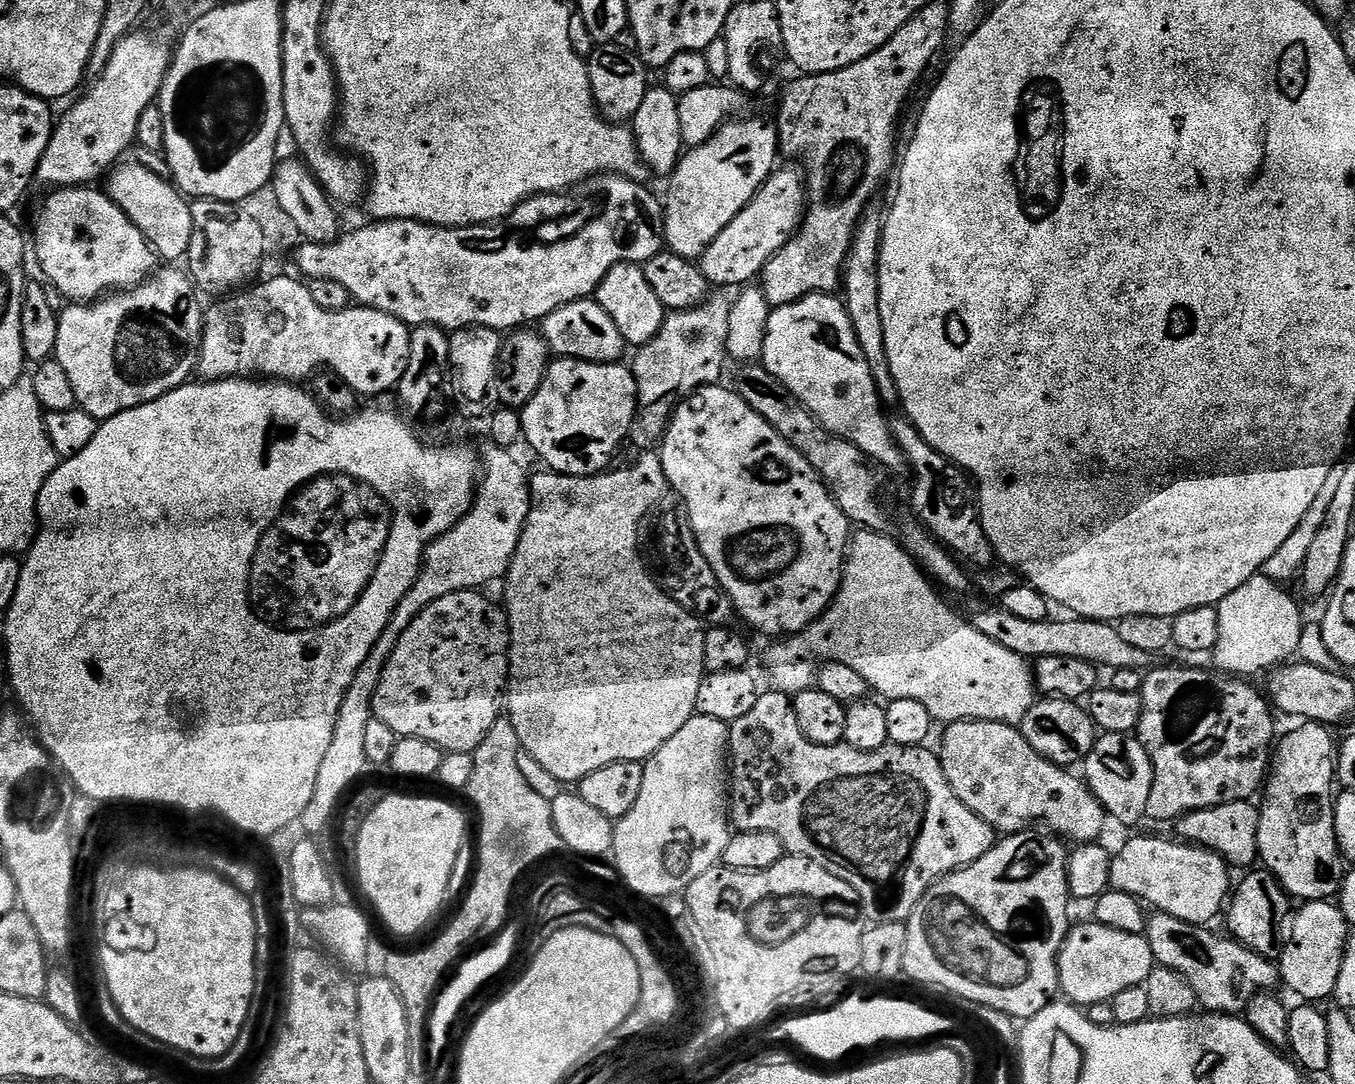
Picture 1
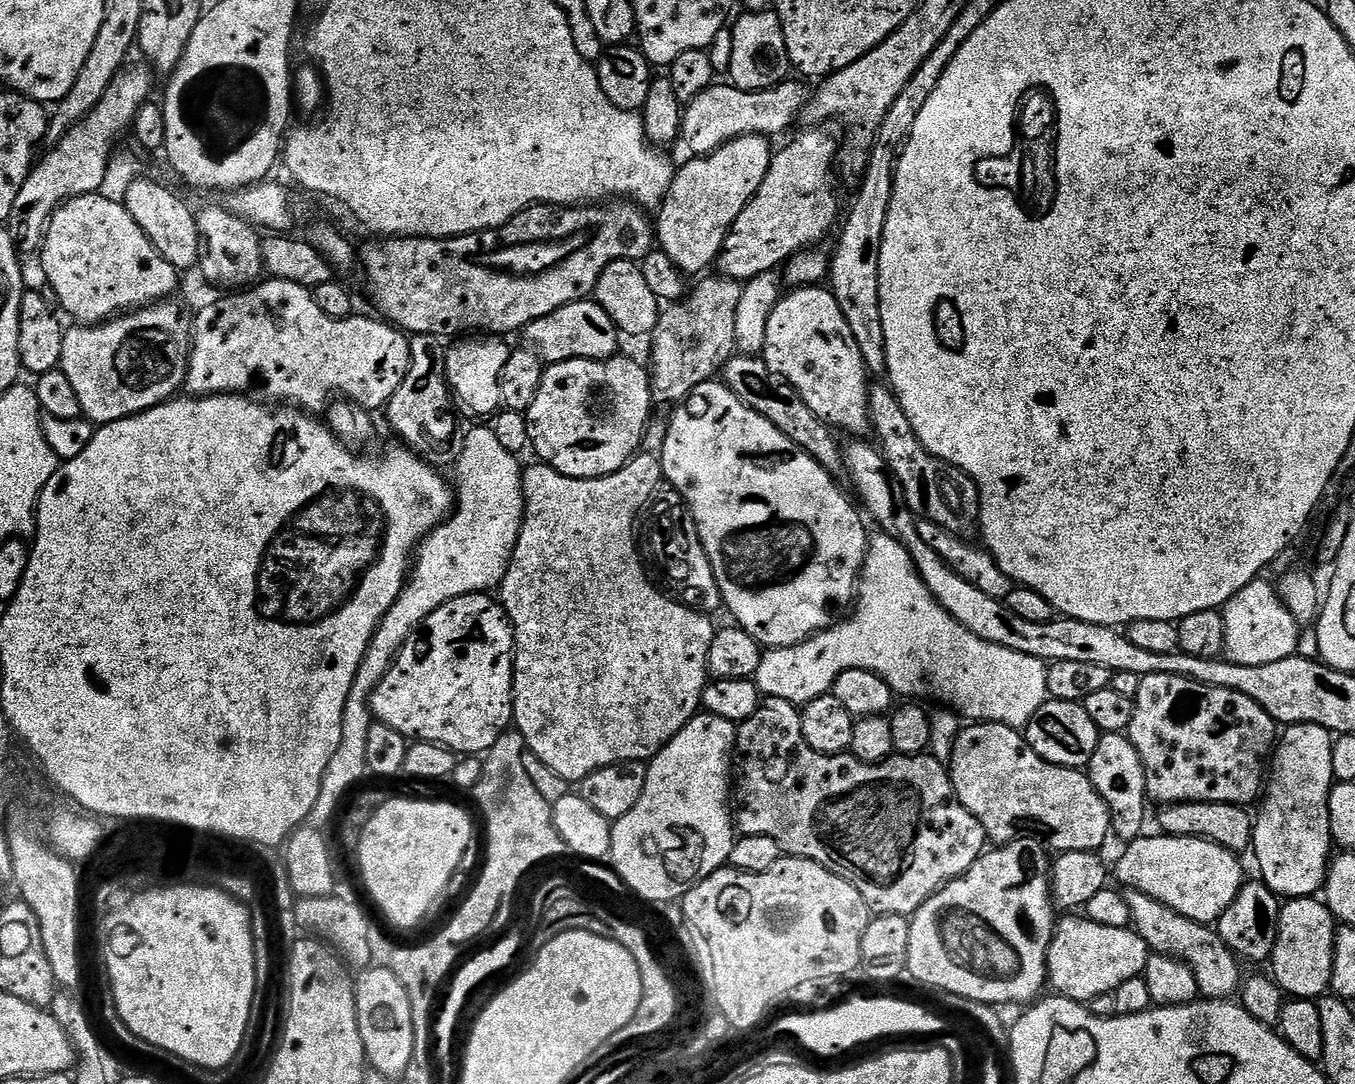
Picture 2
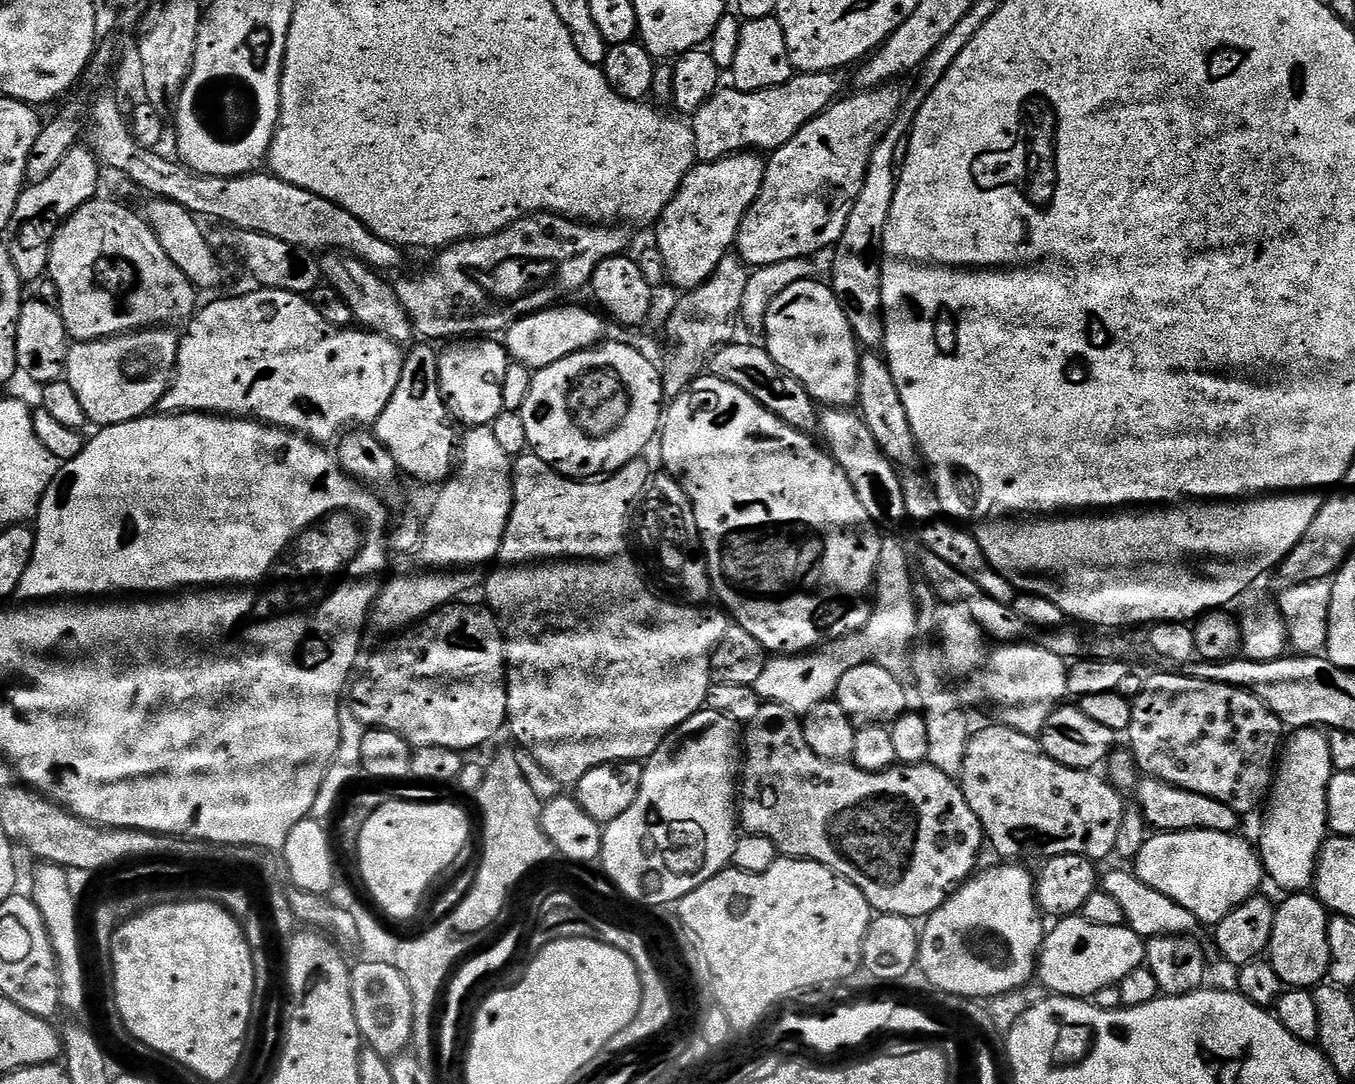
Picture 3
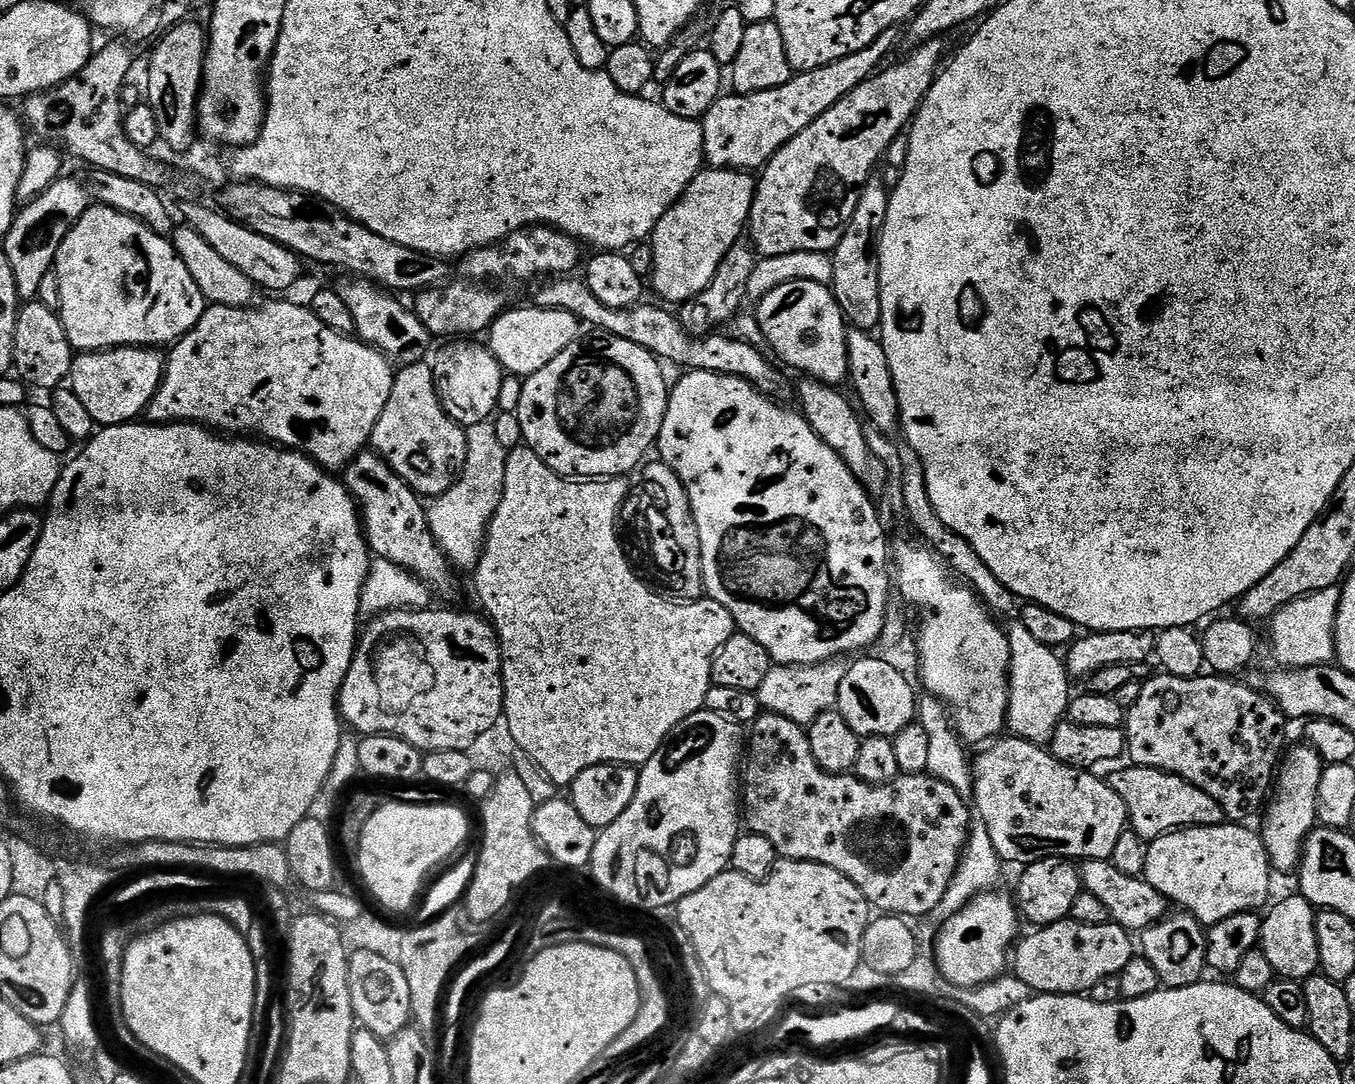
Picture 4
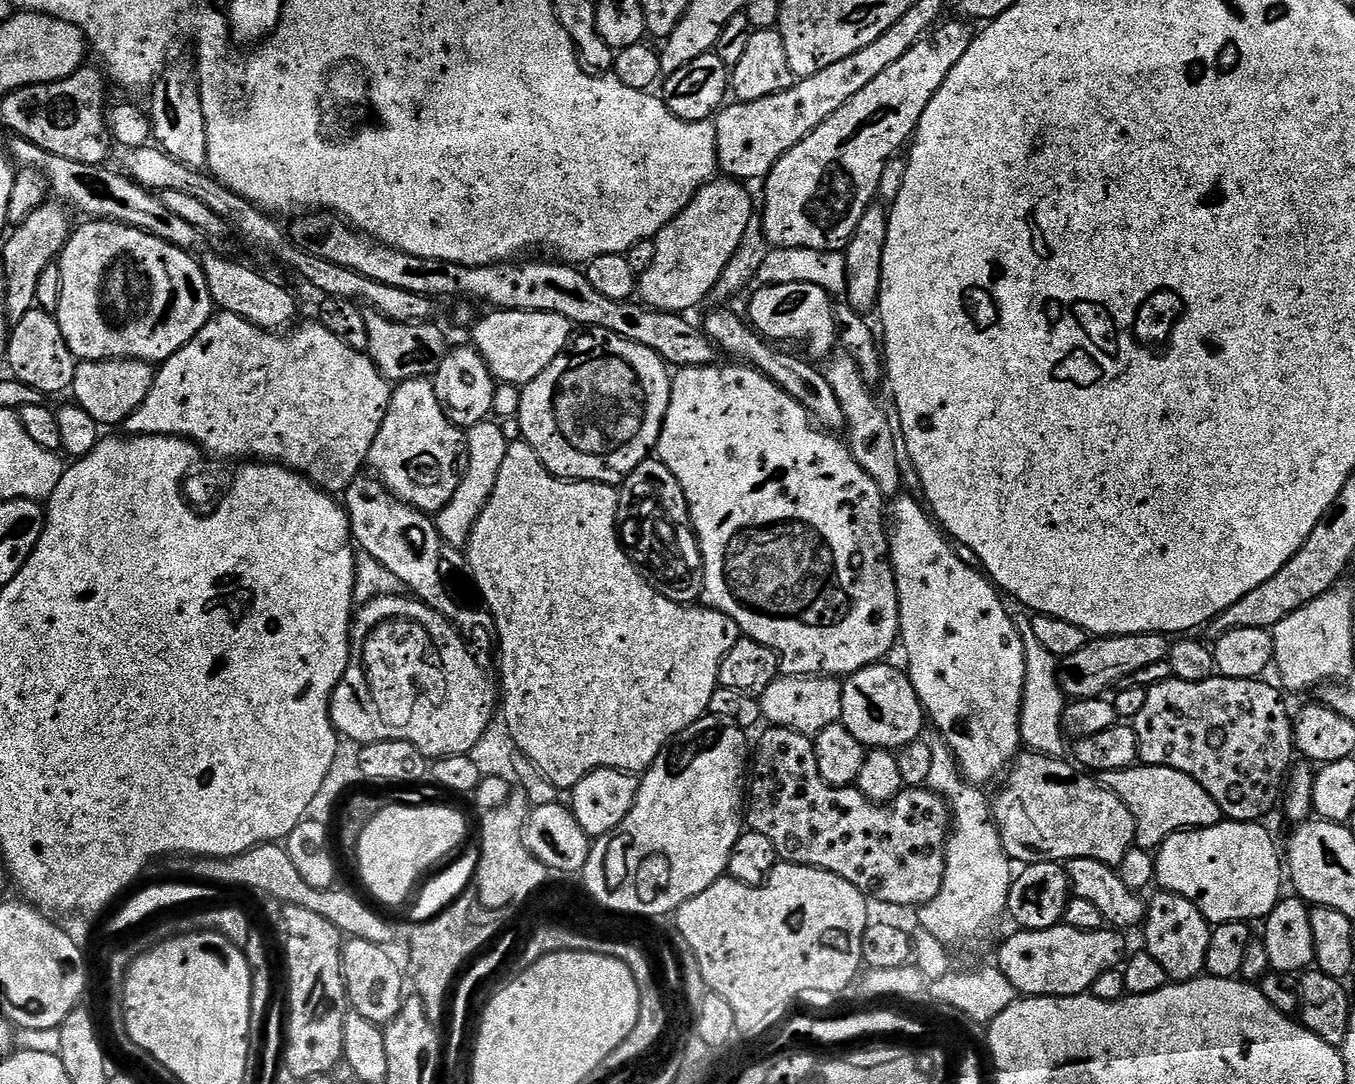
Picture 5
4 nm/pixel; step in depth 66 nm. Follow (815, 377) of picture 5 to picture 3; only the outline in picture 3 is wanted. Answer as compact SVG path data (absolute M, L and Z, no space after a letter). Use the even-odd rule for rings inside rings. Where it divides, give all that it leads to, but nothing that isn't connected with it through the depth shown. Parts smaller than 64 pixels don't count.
M825 407L820 412L819 435L824 435L822 439L823 447L829 456L836 461L836 465L843 470L846 478L850 478L850 486L854 486L854 494L858 494L862 506L866 506L866 514L870 514L873 520L880 522L885 516L892 524L905 523L908 520L906 501L903 497L902 482L900 481L900 472L897 465L885 456L884 452L878 446L878 442L874 442L874 434L870 434L870 426L866 426L866 422L860 417L859 411L847 408L829 408Z

